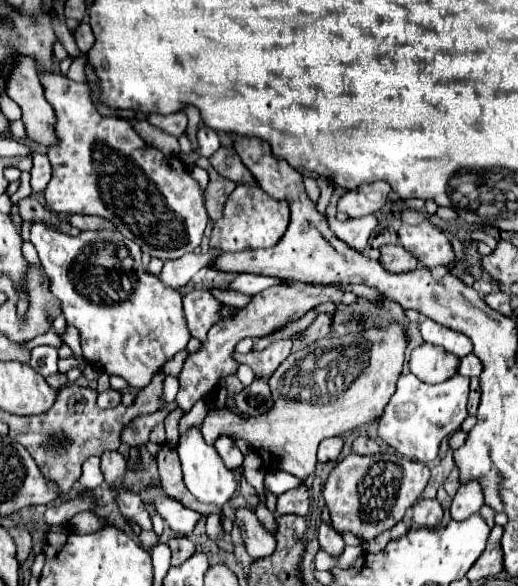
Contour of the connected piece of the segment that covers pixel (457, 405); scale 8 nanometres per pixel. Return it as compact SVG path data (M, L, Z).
M412 373L402 375L396 393L392 395L384 415L378 421L378 437L406 459L420 463L434 461L438 457L442 439L458 431L462 421L468 417L468 383L470 379L460 373L438 385L428 385Z

